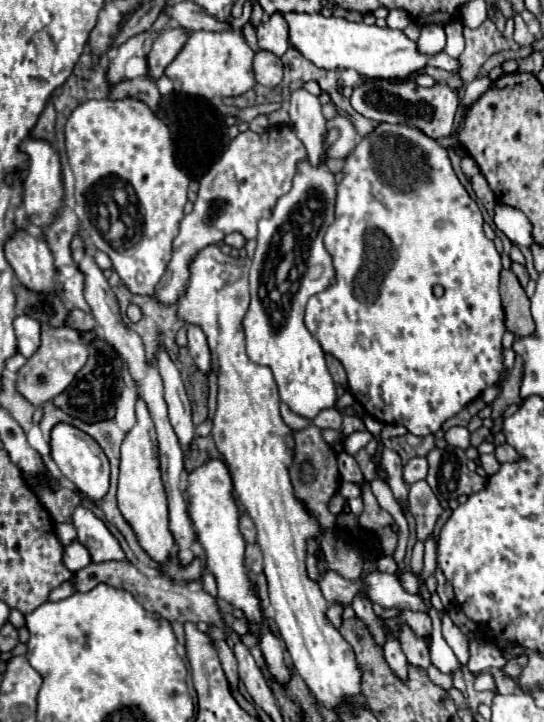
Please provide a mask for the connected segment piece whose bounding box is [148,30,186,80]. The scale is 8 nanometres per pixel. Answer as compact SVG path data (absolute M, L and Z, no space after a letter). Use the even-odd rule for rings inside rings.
M170 30L154 40L152 50L148 54L150 80L158 80L160 76L164 76L166 66L176 58L176 54L182 50L184 42L186 42L186 36L180 30Z

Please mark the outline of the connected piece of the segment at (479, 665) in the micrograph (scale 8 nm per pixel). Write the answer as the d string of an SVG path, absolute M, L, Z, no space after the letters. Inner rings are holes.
M476 638L472 640L470 644L470 660L466 664L466 668L472 672L472 674L482 674L486 670L500 670L504 666L504 658L502 658L502 652L490 644L488 640L482 640L482 638Z

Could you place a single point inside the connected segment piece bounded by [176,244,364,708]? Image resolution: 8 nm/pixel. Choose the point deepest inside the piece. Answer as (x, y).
(248, 431)

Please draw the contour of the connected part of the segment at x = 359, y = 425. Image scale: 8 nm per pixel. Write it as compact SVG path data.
M344 416L344 424L342 424L342 432L346 434L346 436L350 436L352 432L356 432L356 430L366 430L364 428L364 422L358 418L358 416Z

